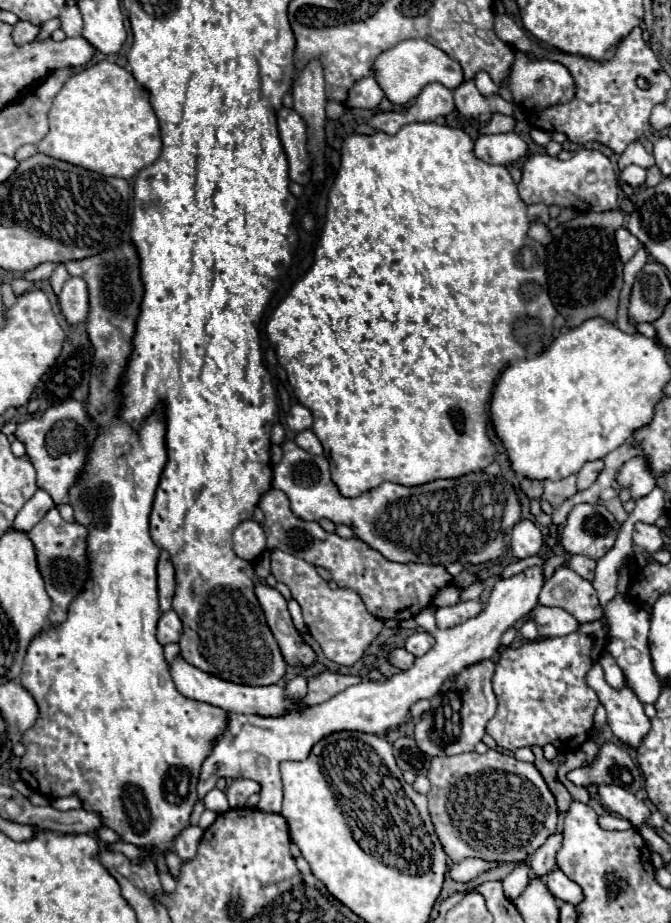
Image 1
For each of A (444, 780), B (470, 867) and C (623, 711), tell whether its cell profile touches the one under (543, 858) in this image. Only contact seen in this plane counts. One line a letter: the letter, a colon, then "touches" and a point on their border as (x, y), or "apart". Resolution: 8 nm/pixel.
A: touches (542, 844)
B: apart
C: apart

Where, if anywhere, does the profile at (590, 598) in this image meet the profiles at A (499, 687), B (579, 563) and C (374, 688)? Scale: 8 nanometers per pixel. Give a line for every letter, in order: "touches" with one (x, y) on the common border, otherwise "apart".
A: touches (592, 620)
B: touches (577, 573)
C: touches (539, 592)

